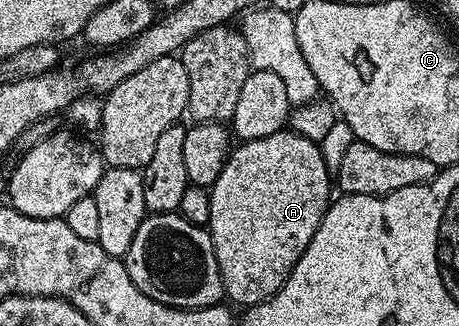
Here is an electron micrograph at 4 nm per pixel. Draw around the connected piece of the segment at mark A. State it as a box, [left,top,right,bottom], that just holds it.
[207,128,331,308]

